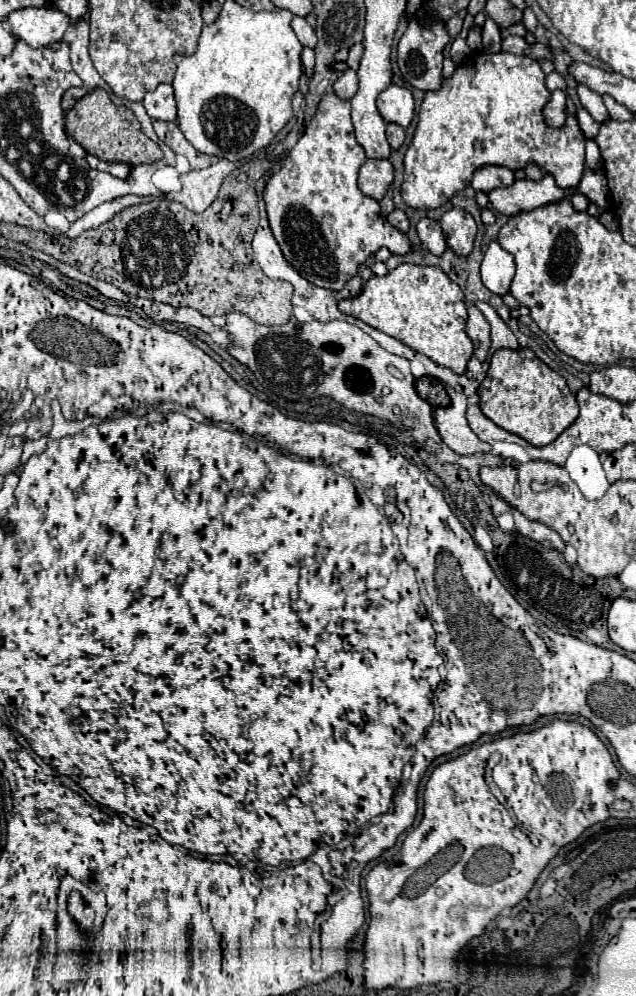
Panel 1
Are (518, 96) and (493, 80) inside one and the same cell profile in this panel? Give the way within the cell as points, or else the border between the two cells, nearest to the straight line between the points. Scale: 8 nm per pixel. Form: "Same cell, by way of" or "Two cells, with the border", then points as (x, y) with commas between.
Same cell, by way of (507, 87)

